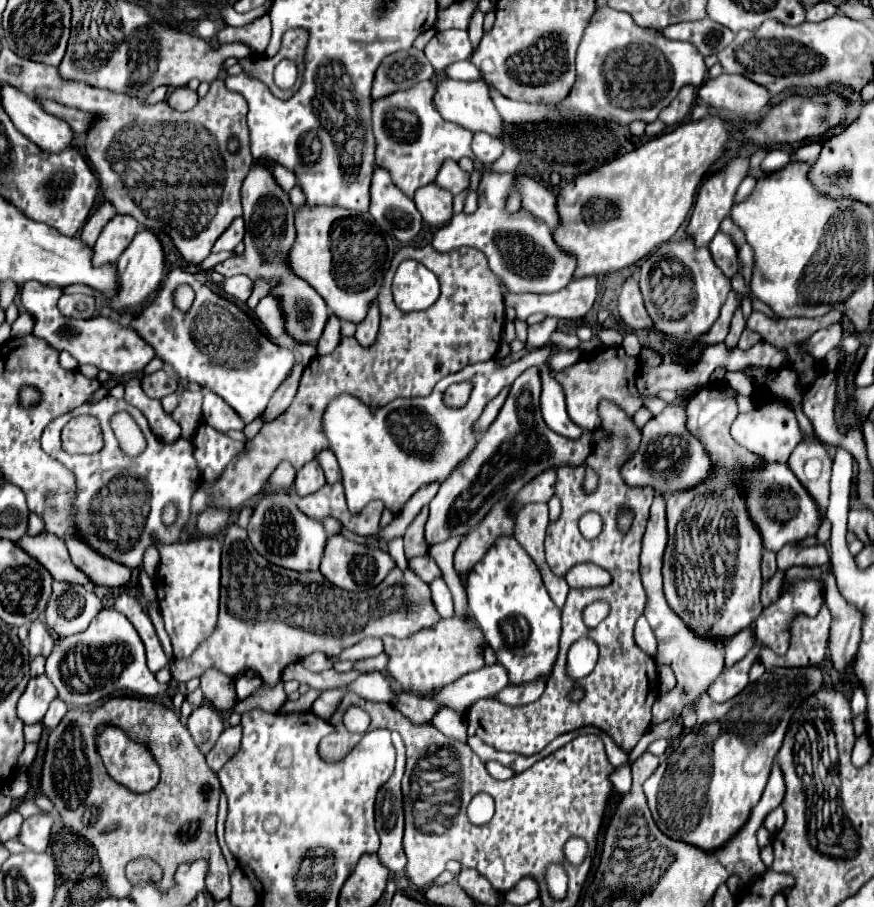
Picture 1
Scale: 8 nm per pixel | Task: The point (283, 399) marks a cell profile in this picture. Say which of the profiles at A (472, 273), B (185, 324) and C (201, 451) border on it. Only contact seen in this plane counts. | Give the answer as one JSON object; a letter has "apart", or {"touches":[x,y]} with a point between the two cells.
{"A":{"touches":[291,400]},"B":{"touches":[279,386]},"C":"apart"}

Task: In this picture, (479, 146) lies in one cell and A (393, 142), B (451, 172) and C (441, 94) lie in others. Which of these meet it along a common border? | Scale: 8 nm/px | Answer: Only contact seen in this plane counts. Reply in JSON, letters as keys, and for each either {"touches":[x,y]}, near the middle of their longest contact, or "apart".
{"A":{"touches":[471,148]},"B":"apart","C":{"touches":[487,133]}}

